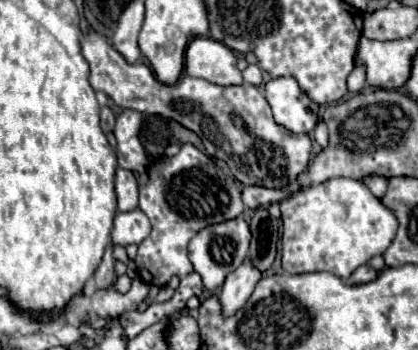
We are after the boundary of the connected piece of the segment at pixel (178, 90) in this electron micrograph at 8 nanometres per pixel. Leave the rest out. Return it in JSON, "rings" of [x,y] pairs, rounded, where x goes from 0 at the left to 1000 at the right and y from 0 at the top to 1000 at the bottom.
{"rings":[[[232,89],[199,94],[194,140],[218,191],[213,231],[227,260],[246,260],[275,289],[275,300],[294,311],[385,329],[457,369],[486,403],[490,437],[538,460],[572,523],[677,540],[734,483],[749,443],[749,409],[739,386],[711,386],[667,357],[653,340],[639,283],[610,243],[581,237],[529,249],[452,214],[428,220],[428,231],[414,243],[395,243],[366,214],[356,186],[337,174],[304,180],[294,157],[266,129],[266,117]]]}

